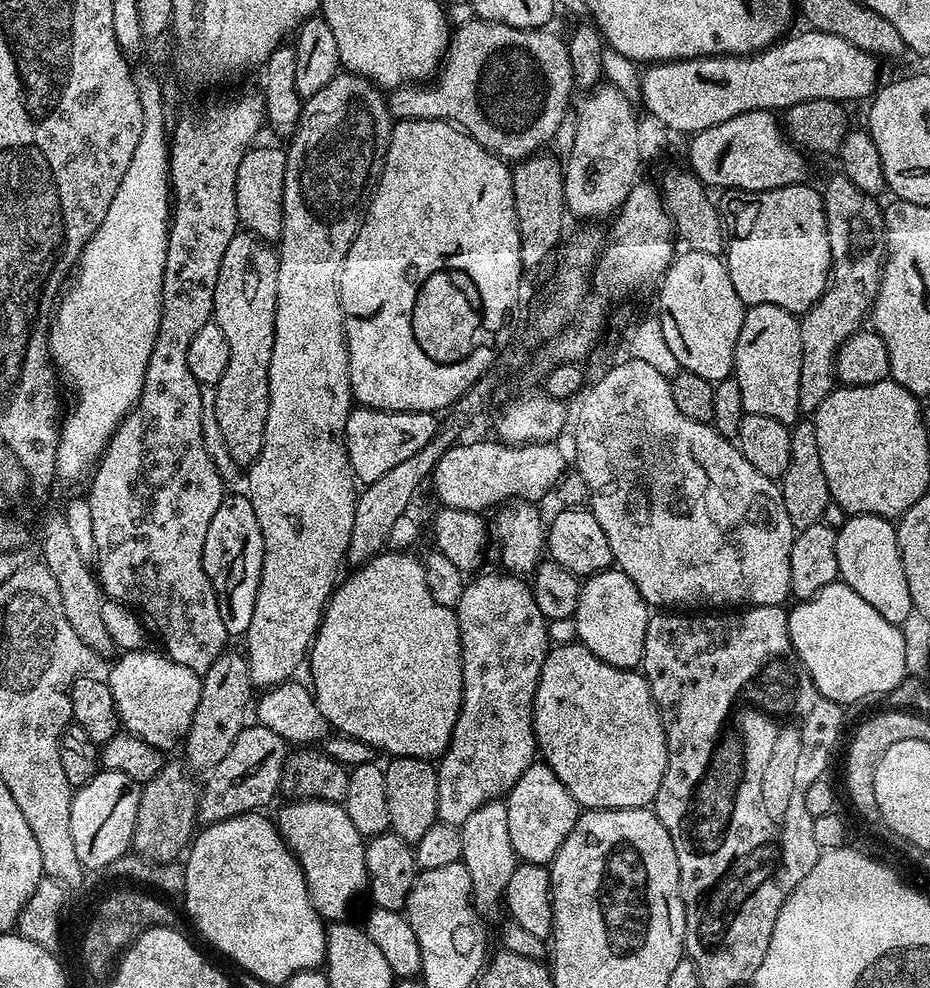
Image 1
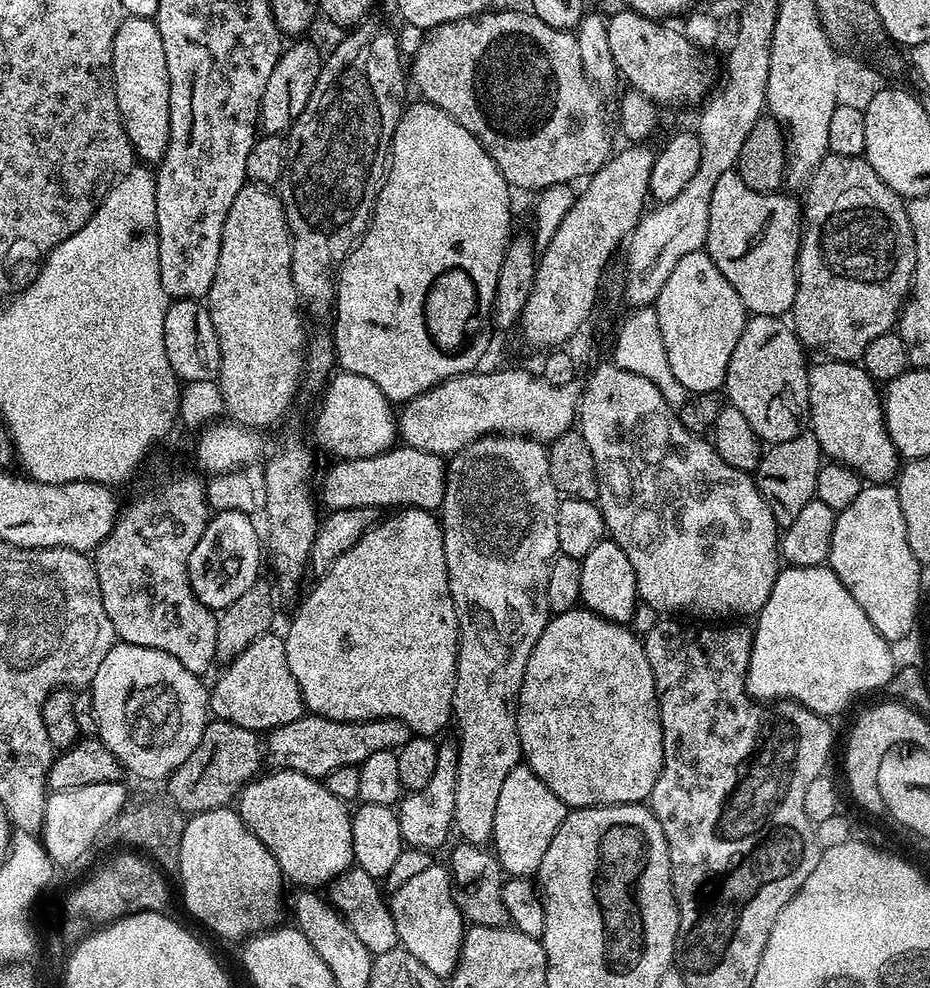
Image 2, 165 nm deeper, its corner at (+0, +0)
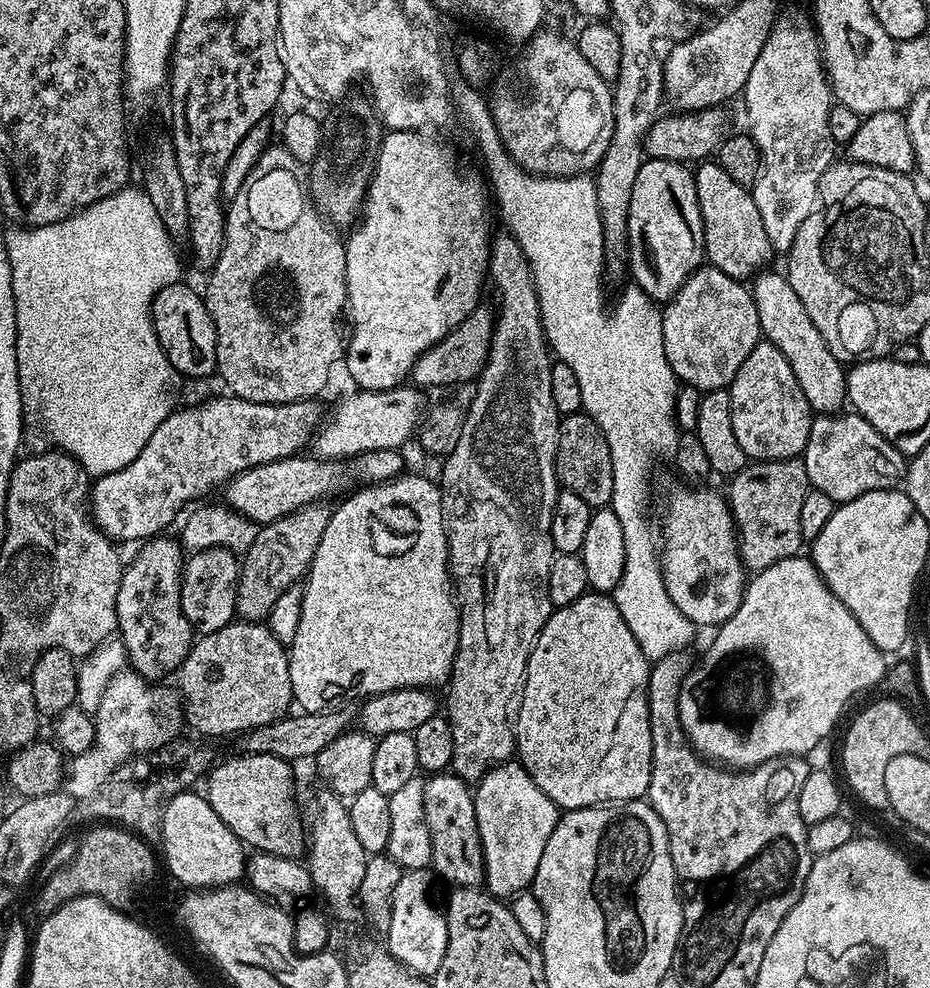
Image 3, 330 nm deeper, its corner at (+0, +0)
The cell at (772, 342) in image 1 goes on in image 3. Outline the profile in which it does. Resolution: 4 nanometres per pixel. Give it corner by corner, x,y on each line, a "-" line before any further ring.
760,339
746,362
738,366
730,391
734,434
749,461
791,460
803,453
814,413
806,402
802,386
798,386
798,378
794,378
794,370
790,370
790,362
786,362
786,354
778,346

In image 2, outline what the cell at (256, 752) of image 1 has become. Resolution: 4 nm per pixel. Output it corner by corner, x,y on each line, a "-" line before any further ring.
306,714
286,726
271,729
269,740
266,740
266,760
276,770
292,768
307,776
326,778
338,770
338,766
358,766
382,750
396,752
406,746
413,735
410,726
398,722
398,718
338,722
325,716

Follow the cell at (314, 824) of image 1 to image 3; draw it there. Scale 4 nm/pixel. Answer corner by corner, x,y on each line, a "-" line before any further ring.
244,752
239,755
229,760
221,759
207,773
208,805
218,818
222,818
222,822
226,822
226,826
230,826
240,843
249,849
299,857
306,848
306,828
297,801
296,804
292,801
293,765
269,752

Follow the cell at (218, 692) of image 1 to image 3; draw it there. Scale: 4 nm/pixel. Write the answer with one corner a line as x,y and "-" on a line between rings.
317,502
279,516
257,531
254,542
243,553
240,579
236,581
236,616
241,621
263,621
274,602
278,602
282,590
297,583
307,573
312,559
316,557
322,530
326,530
326,522
330,522
331,517
332,508
327,503

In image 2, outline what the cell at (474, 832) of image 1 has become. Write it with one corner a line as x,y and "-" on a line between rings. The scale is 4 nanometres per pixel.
479,436
446,464
444,501
438,509
438,519
444,531
450,594
460,619
460,649
456,655
456,685
452,699
454,724
460,727
460,753
452,822
465,844
484,846
491,841
498,790
502,790
506,774
522,760
516,701
534,642
542,638
542,630
546,630
550,619
546,582
550,582
552,559
560,552
558,506
561,499
550,478
548,449
530,436

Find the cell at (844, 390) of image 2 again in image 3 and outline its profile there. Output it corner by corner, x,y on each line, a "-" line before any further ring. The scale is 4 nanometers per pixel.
768,271
757,272
750,284
763,339
786,354
786,362
790,362
790,370
794,370
794,378
798,378
798,386
802,386
813,413
839,413
845,407
848,394
845,365
832,353
830,346
826,346
826,338
818,334
818,326
810,322
810,314
806,314
802,298
794,294
794,286
790,286
787,275
783,271

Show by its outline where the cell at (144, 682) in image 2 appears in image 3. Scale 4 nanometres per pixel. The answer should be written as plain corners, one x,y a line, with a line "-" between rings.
131,670
120,672
108,683
106,694
102,694
102,702
94,713
96,740
90,750
81,756
71,757
66,768
62,788
73,801
82,801
90,794
99,792
117,768
133,756
167,748
181,735
180,727
183,729
186,724
182,701
171,687
164,686
160,682
144,680

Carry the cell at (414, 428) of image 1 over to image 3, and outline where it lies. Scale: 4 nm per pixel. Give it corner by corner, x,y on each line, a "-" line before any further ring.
223,395
205,404
196,404
193,408
184,408
181,412
180,409
173,410
158,430
150,434
150,442
142,446
142,454
138,454
130,466
95,477
90,488
90,515
96,527
105,532
109,540
143,542
161,535
175,522
180,511
183,513
193,502
204,498
199,496
206,495
211,488
227,485
229,480
254,466
297,455
303,449
300,447
311,441
312,433
322,419
322,411
315,399
295,400
289,404
263,404
244,400
240,396

